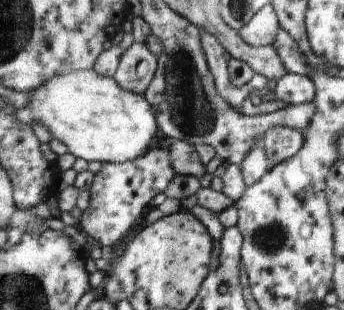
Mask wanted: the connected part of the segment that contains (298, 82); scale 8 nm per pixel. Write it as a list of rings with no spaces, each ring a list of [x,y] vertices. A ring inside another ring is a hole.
[[[285,73],[271,89],[272,96],[288,106],[310,103],[316,95],[316,87],[310,77],[293,73]]]

